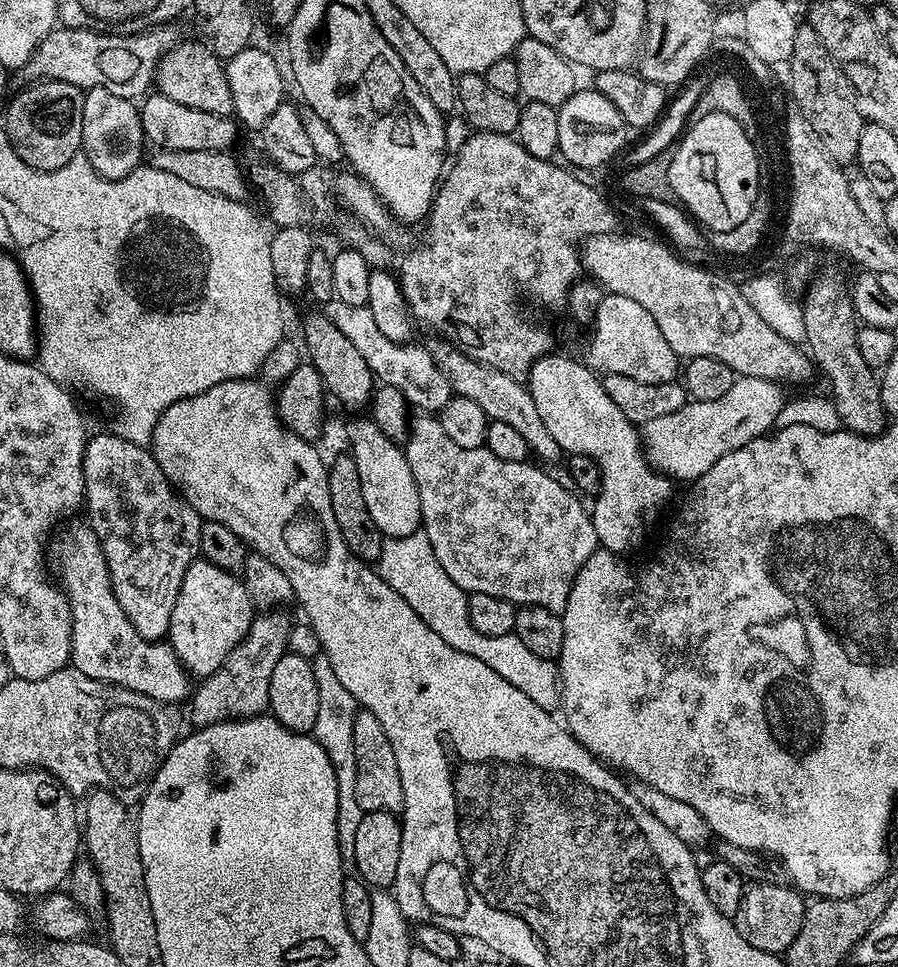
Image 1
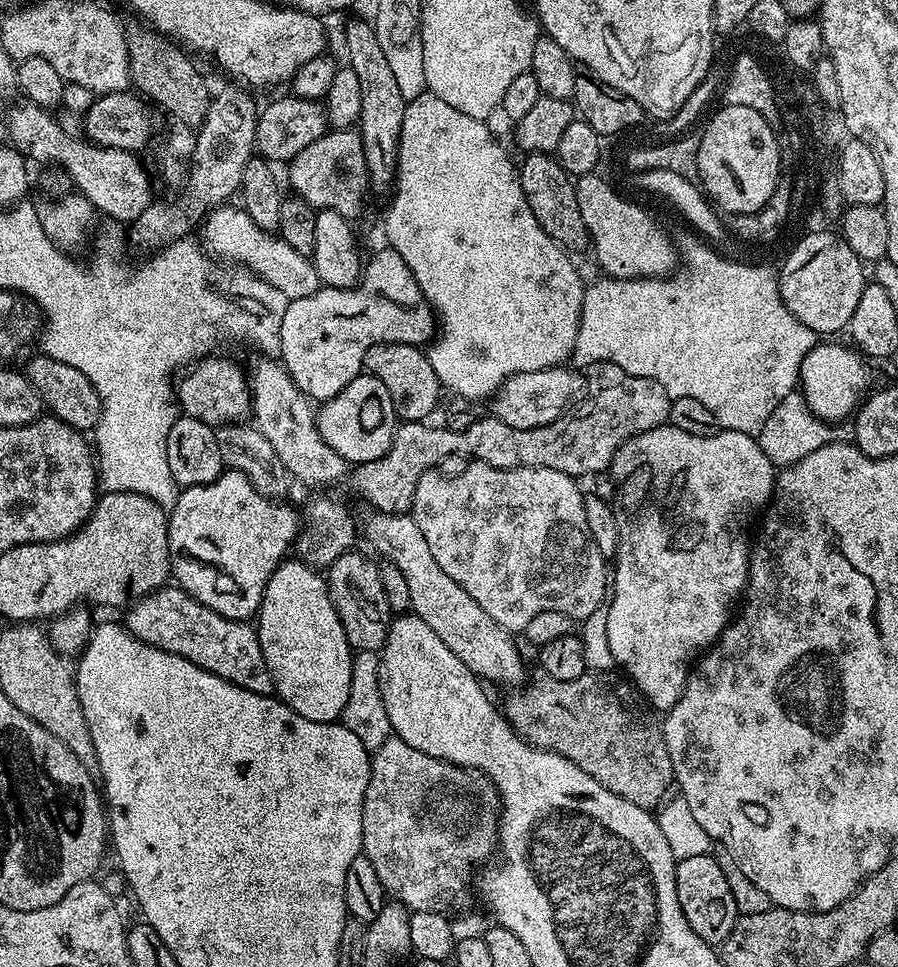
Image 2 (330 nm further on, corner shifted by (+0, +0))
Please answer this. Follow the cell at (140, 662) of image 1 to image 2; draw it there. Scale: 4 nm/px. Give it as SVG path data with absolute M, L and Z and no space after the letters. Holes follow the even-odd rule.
M165 586L144 596L127 609L126 615L128 633L142 643L178 654L194 662L194 666L254 694L273 695L270 670L266 658L262 658L262 646L251 623L231 620L210 610L210 606L202 606L202 602L179 586Z

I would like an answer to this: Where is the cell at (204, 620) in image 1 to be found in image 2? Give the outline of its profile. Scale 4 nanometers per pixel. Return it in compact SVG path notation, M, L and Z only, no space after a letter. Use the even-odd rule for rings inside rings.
M226 470L209 484L183 489L178 502L168 512L168 545L171 575L202 606L210 606L231 620L251 621L260 611L260 603L274 570L289 555L302 528L302 516L279 499L258 494L251 482L241 474Z

